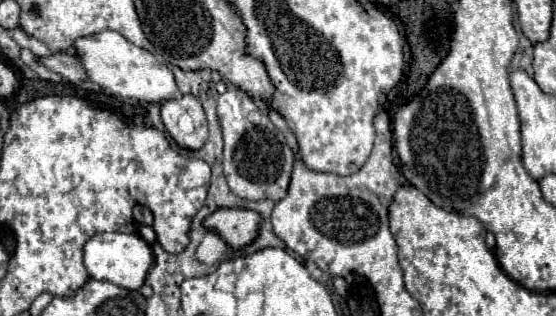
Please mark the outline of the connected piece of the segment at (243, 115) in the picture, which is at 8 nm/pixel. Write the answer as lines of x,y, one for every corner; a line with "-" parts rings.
228,89
218,97
218,119
224,133
224,175
228,187
248,201
280,201
290,183
294,155
282,131
278,131
268,119
268,111
246,91

